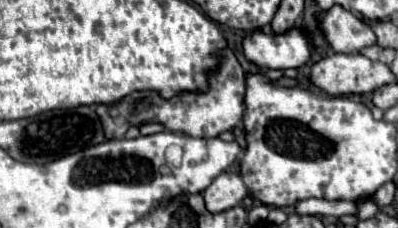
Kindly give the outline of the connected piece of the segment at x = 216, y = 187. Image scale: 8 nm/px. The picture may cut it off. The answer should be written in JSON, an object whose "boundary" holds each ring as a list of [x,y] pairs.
{"boundary":[[[224,172],[202,194],[206,200],[206,208],[210,212],[222,212],[238,206],[242,198],[248,194],[248,190],[238,174]]]}

